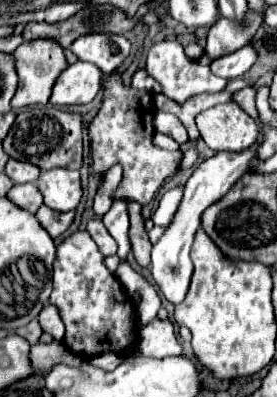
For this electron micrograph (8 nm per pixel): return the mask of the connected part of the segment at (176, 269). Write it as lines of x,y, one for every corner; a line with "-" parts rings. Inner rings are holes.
259,140
251,150
245,150
243,154
227,154
227,152
215,154
213,158
199,164
199,168
187,180
185,190
183,190
183,198
179,202
179,208
177,208
173,220
169,222
167,230
163,232
163,236
159,238
159,242
151,250
151,260
153,260
151,262
151,274
157,282
157,286
161,288
163,296
171,304
183,302
183,298
187,294
189,280
191,280
191,274
193,274
193,264
191,264
191,258
189,258
189,250
191,250
191,244
193,244
193,236
195,236
197,228
201,226
201,214
211,204
215,204
223,194
227,194
227,190
239,180
239,176
247,172
249,160
253,156
257,156
257,146
259,146

